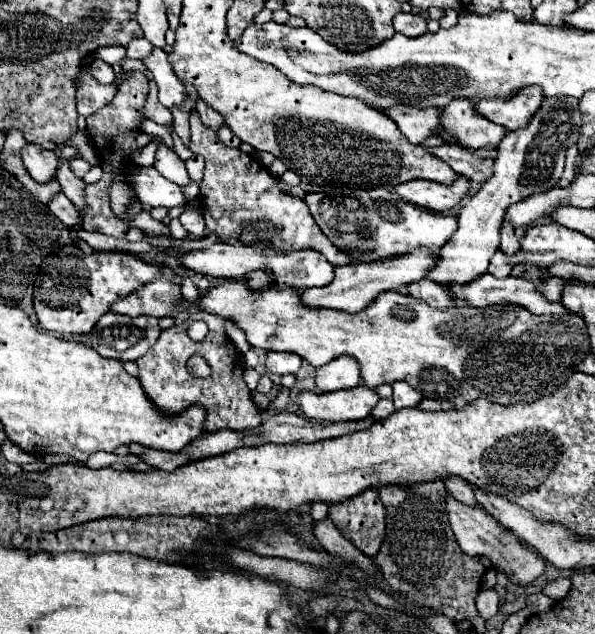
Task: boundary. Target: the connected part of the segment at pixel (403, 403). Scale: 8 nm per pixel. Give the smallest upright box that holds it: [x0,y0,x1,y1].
[392,381,422,409]

